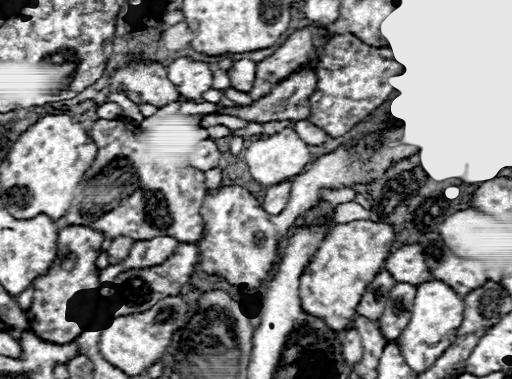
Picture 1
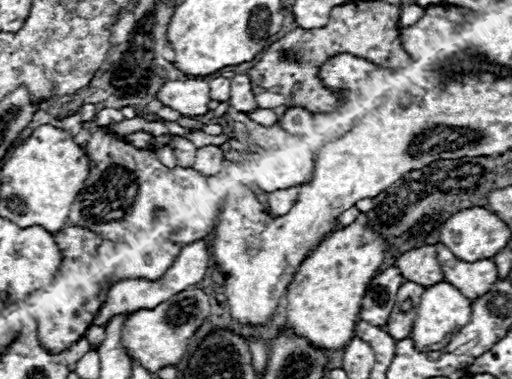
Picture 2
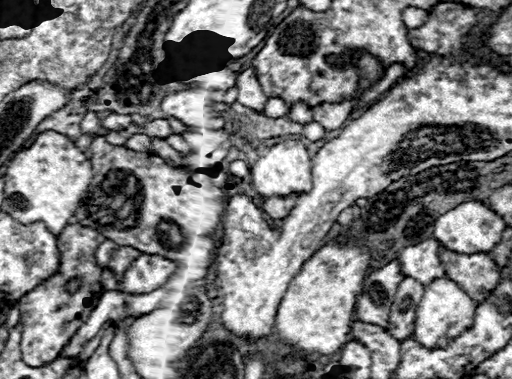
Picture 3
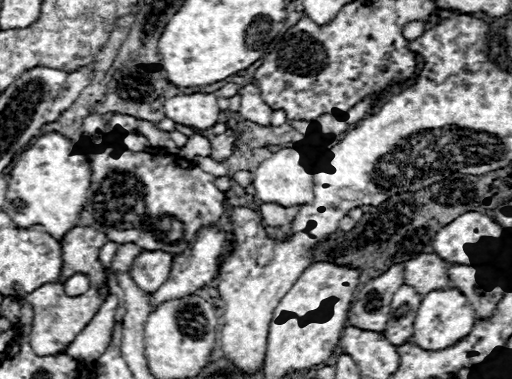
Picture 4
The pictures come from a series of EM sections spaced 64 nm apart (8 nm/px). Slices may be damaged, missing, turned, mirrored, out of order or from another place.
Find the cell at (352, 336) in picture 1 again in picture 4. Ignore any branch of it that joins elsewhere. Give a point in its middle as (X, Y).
(347, 373)

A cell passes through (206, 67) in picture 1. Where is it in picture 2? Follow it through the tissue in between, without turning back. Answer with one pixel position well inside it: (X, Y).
(190, 98)

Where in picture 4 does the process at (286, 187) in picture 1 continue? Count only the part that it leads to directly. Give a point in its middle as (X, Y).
(273, 214)

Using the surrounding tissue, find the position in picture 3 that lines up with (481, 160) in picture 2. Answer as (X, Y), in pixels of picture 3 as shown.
(477, 158)

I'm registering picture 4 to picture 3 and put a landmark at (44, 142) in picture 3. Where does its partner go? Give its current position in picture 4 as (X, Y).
(44, 139)

